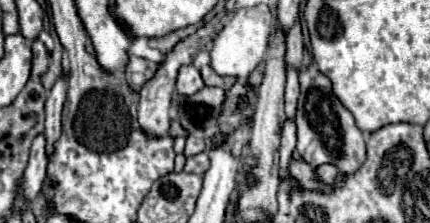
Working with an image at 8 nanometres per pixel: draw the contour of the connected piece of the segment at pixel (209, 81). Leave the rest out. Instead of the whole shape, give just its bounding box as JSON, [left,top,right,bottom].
[200,66,224,88]

